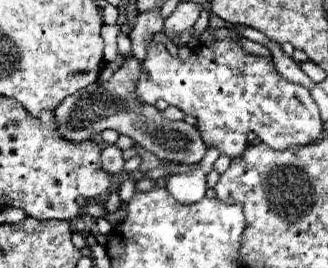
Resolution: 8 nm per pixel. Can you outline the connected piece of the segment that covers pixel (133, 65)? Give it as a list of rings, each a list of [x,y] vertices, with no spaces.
[[[131,55],[125,59],[125,63],[119,67],[119,71],[113,73],[113,77],[107,83],[93,83],[85,87],[85,91],[79,91],[77,95],[71,95],[55,109],[57,119],[57,133],[63,135],[71,143],[83,143],[87,139],[93,139],[97,133],[105,129],[115,129],[117,133],[129,135],[135,143],[139,143],[143,149],[151,151],[159,159],[183,163],[183,165],[195,165],[205,155],[205,145],[197,129],[185,121],[167,121],[159,115],[157,107],[143,105],[135,99],[133,87],[137,85],[141,73],[141,63]]]

